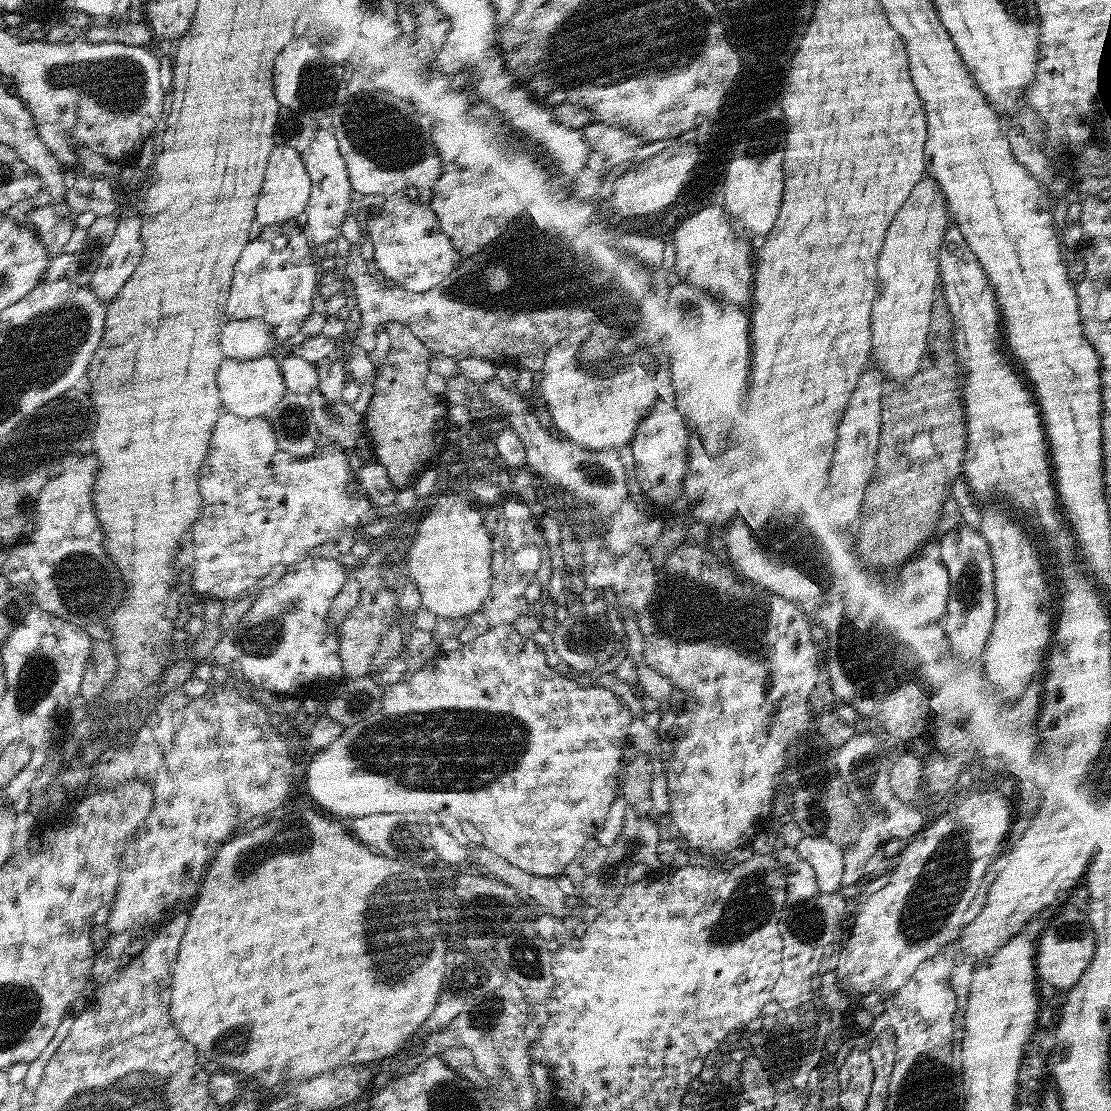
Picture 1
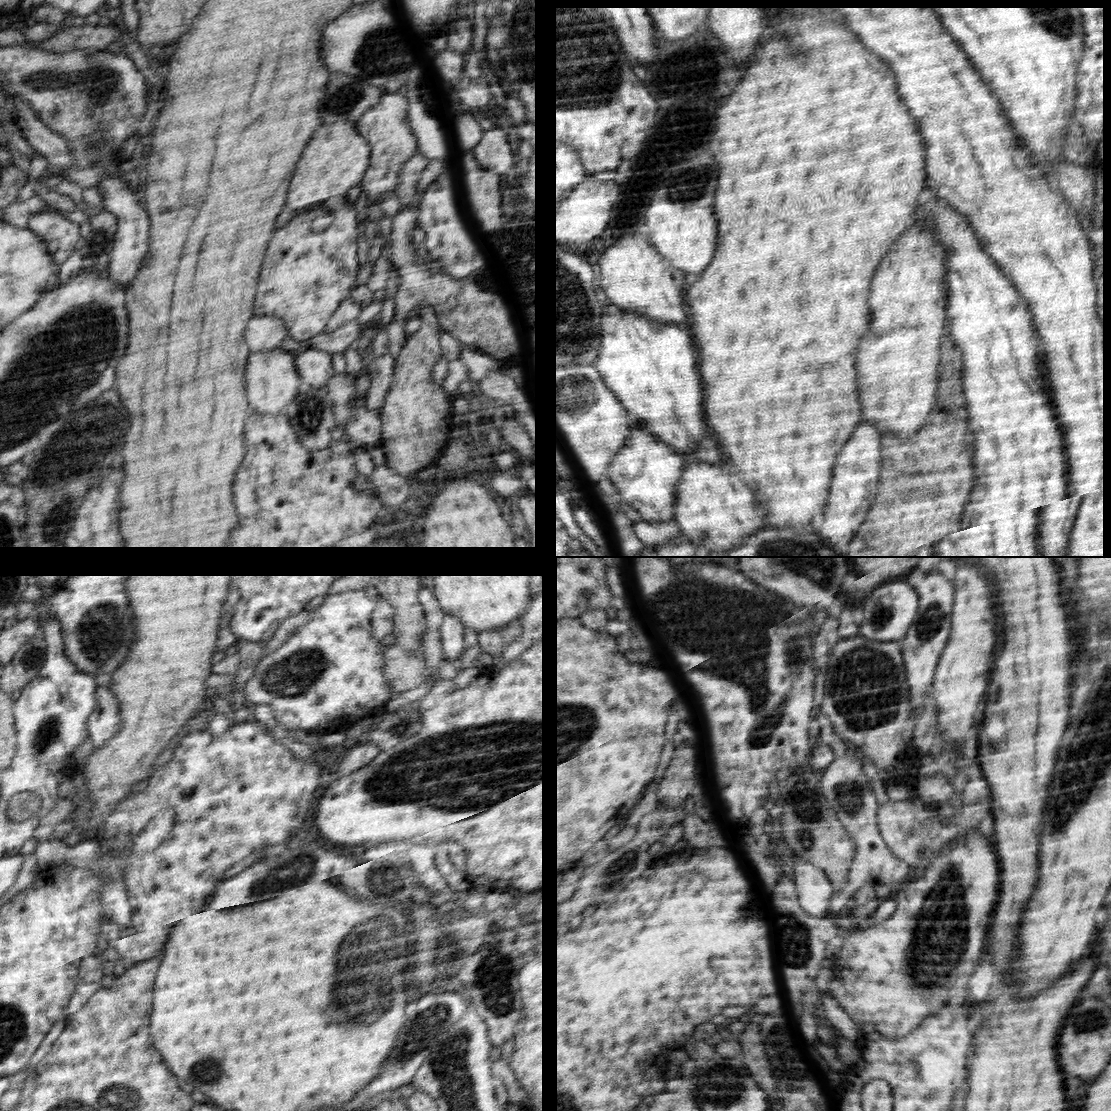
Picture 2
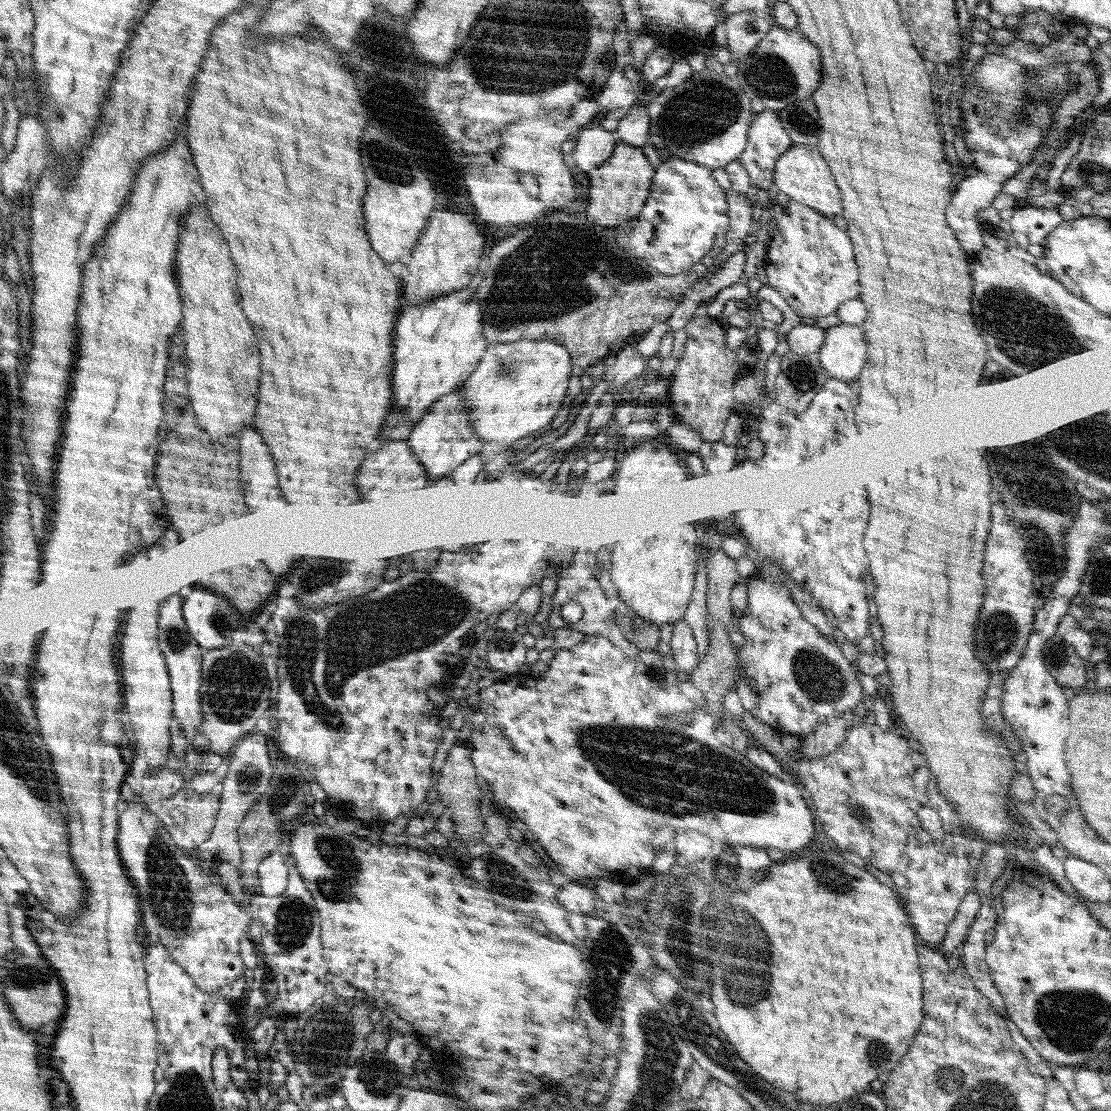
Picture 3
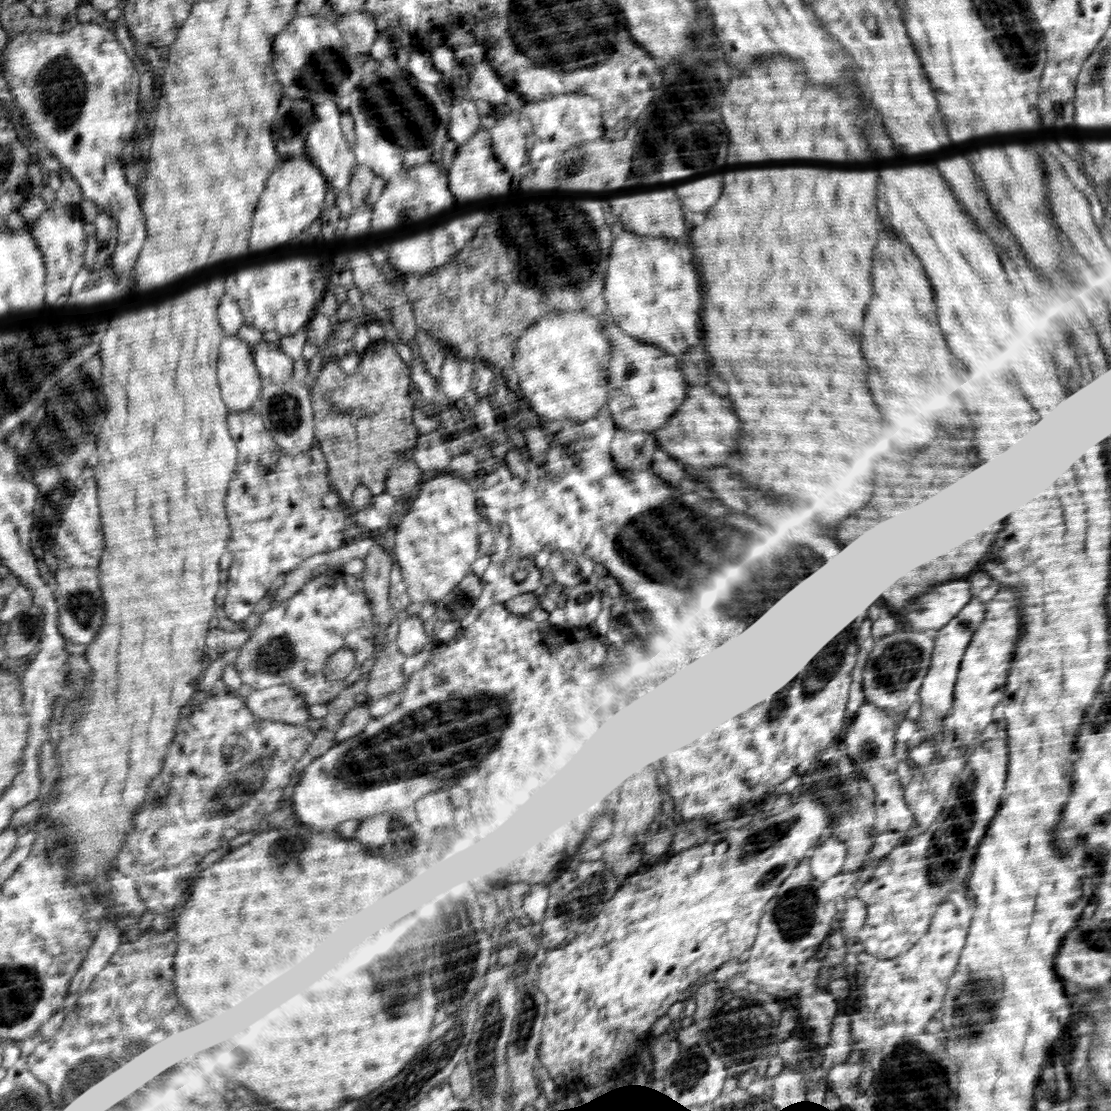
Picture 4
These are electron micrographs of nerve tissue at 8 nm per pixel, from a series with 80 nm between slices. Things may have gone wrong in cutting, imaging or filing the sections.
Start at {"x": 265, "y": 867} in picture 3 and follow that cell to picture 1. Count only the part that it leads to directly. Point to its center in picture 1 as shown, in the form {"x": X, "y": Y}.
{"x": 827, "y": 859}

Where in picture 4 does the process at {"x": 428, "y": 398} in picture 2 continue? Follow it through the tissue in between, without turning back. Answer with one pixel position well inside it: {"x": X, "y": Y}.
{"x": 361, "y": 426}

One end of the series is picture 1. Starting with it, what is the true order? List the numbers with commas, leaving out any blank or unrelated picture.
1, 2, 3, 4

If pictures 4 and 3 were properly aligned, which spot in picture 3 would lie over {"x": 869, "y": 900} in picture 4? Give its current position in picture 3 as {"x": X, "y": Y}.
{"x": 231, "y": 925}

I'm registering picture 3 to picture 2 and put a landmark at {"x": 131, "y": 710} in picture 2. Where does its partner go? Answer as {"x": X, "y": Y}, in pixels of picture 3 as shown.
{"x": 959, "y": 714}

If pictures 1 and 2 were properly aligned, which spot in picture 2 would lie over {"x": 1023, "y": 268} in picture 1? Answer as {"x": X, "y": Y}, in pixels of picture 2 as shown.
{"x": 1052, "y": 297}

